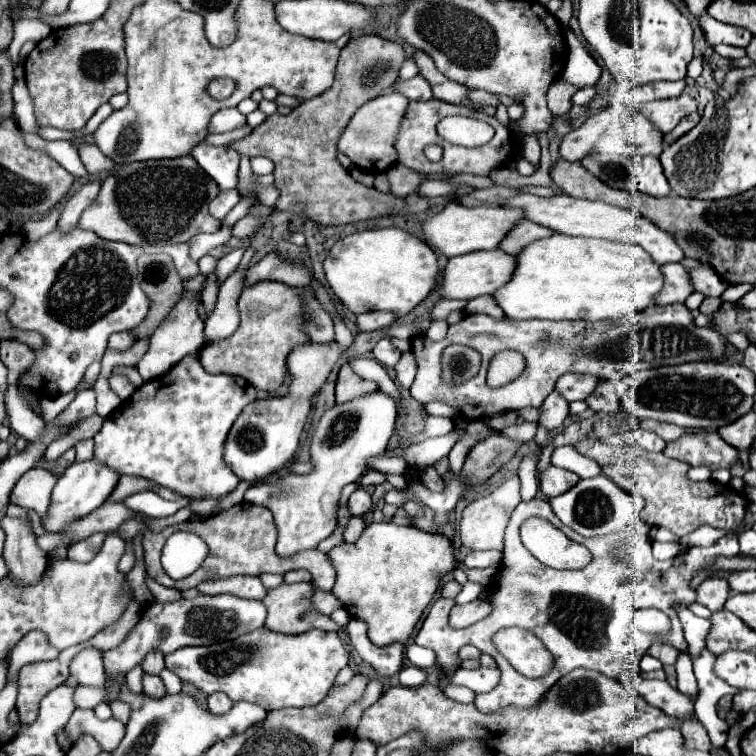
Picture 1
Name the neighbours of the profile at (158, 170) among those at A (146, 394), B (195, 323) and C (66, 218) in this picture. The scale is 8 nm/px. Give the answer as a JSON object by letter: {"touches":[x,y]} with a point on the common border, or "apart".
{"A":"apart","B":"apart","C":{"touches":[91,203]}}

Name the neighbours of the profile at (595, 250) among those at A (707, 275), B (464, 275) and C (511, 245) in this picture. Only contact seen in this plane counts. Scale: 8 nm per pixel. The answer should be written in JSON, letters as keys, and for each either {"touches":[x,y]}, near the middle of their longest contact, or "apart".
{"A":"apart","B":{"touches":[510,278]},"C":{"touches":[536,240]}}

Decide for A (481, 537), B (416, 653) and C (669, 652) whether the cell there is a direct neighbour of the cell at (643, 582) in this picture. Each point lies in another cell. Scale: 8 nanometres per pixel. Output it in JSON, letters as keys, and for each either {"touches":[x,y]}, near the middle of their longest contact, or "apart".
{"A":{"touches":[507,525]},"B":{"touches":[431,650]},"C":{"touches":[675,647]}}

